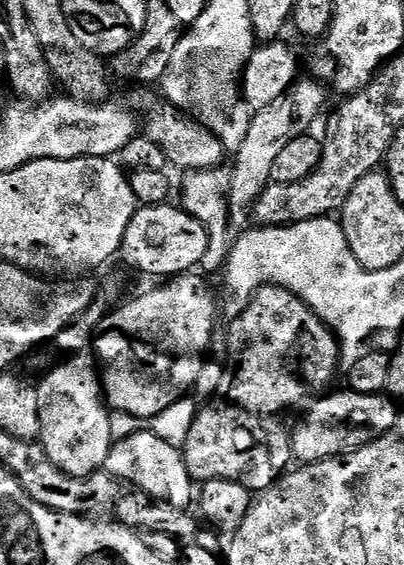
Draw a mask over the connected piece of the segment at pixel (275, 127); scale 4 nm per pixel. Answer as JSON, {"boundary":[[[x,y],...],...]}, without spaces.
{"boundary":[[[303,79],[293,83],[285,95],[273,99],[266,109],[253,114],[246,141],[235,154],[236,169],[231,170],[232,185],[228,190],[228,218],[235,230],[237,227],[237,232],[249,230],[254,205],[272,182],[274,161],[278,161],[278,153],[282,153],[282,149],[286,149],[294,137],[305,134],[309,130],[308,123],[314,122],[324,107],[323,85],[312,79]]]}

